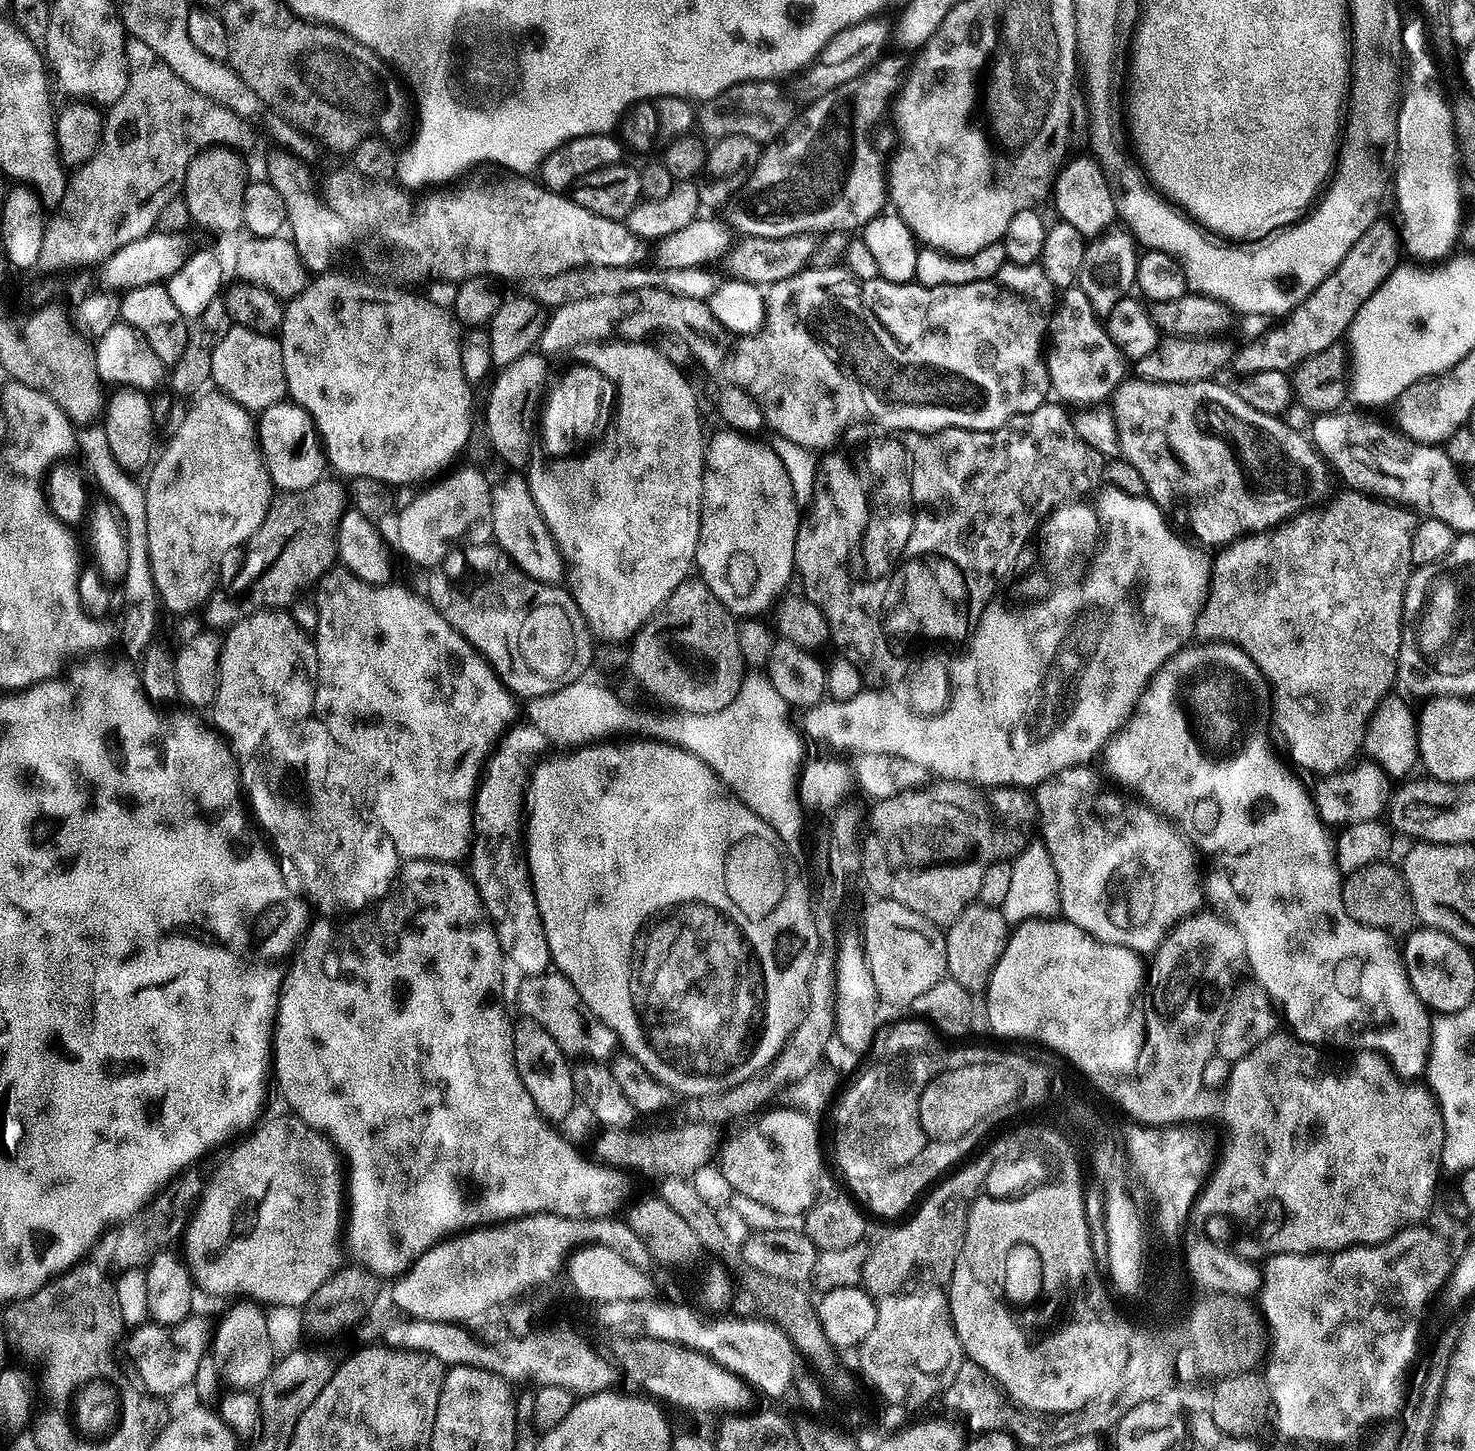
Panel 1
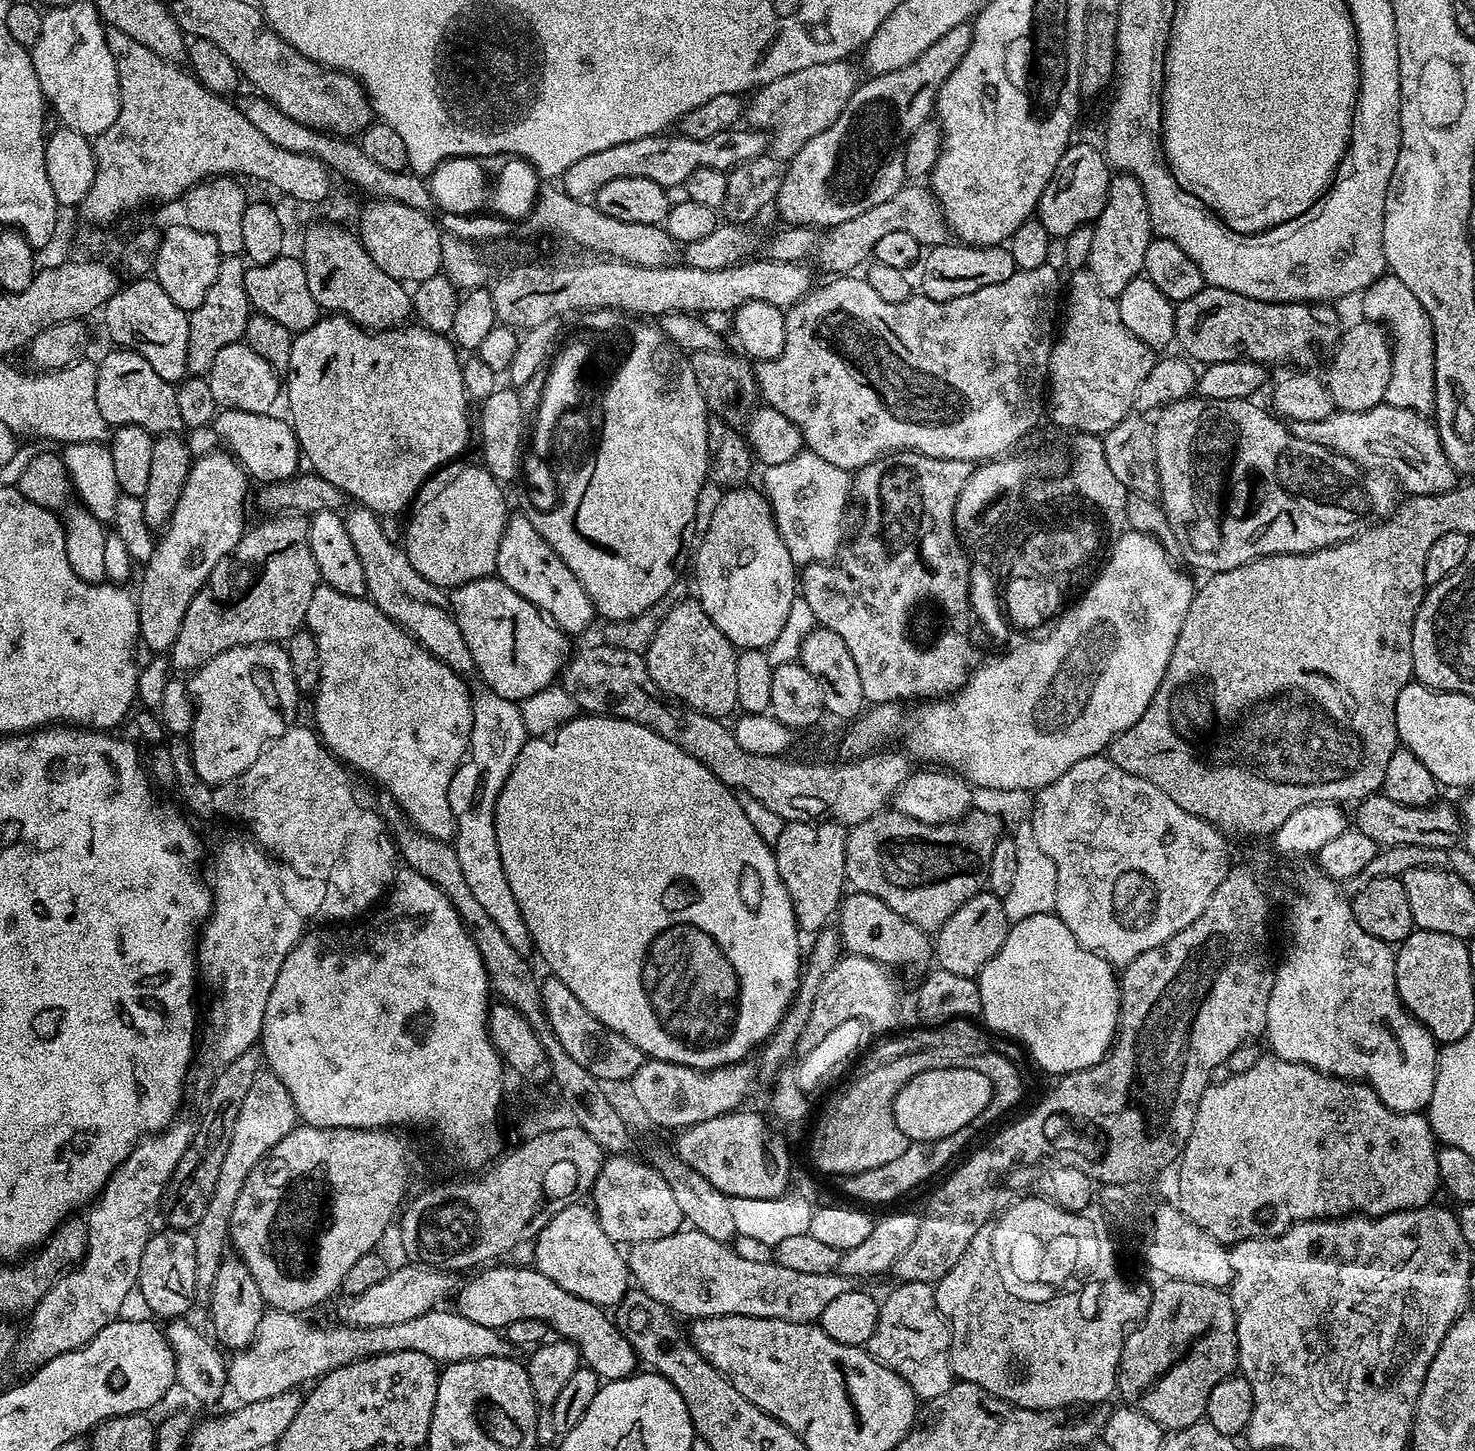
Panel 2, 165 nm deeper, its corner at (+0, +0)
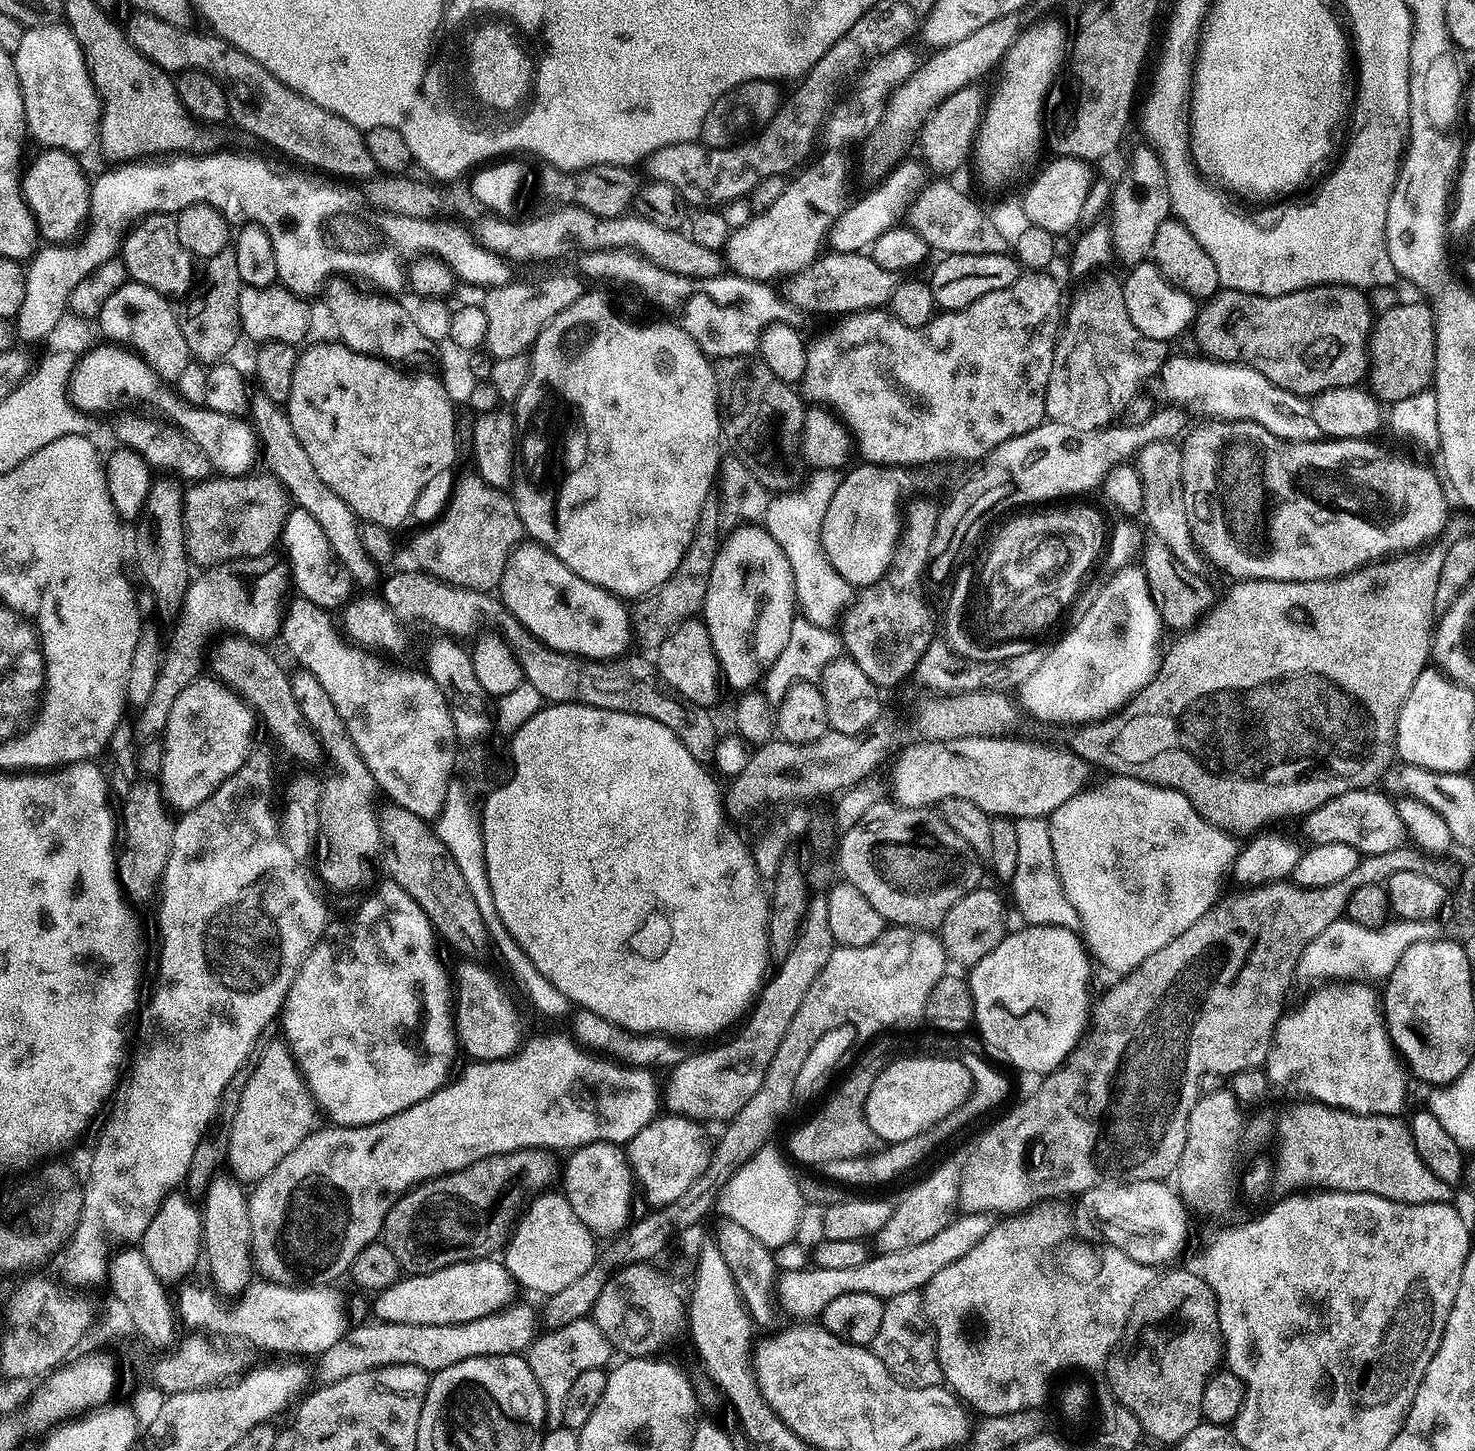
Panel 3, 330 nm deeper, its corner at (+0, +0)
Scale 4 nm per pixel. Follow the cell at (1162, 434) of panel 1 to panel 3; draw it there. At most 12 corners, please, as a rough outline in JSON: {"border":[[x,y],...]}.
{"border":[[1371,439],[1272,452],[1279,576],[1335,580],[1448,524],[1438,472]]}

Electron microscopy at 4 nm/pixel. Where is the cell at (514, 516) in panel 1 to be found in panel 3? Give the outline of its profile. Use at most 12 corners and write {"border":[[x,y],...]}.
{"border":[[516,545],[498,596],[545,647],[612,662],[625,601]]}

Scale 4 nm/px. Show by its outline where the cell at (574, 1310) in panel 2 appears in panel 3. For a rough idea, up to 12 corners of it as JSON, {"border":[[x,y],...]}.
{"border":[[496,1258],[408,1274],[377,1321],[461,1324],[513,1303]]}

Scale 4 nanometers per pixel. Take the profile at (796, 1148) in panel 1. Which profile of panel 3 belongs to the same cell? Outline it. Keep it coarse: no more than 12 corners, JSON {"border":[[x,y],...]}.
{"border":[[660,1114],[626,1145],[652,1206],[674,1202],[710,1159],[701,1125]]}

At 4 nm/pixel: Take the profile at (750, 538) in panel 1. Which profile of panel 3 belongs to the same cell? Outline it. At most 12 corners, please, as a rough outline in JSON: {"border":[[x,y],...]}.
{"border":[[743,526],[702,619],[727,687],[755,689],[794,619],[792,564]]}

